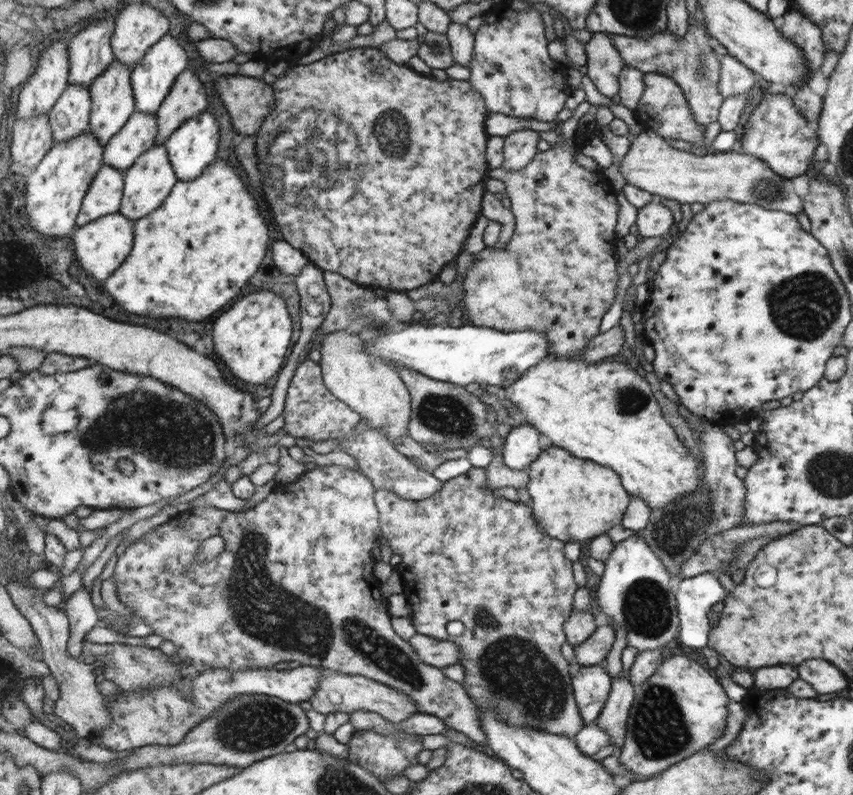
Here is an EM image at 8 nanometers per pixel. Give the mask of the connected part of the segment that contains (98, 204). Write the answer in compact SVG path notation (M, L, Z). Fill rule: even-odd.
M104 165L96 174L96 178L85 195L80 215L77 219L78 227L92 223L101 217L119 213L124 199L125 172Z

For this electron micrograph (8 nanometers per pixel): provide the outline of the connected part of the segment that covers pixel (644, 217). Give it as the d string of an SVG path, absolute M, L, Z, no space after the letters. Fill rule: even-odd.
M655 199L650 200L636 211L633 227L641 237L646 239L661 237L661 234L665 234L673 226L669 208L665 208L663 203L659 203Z

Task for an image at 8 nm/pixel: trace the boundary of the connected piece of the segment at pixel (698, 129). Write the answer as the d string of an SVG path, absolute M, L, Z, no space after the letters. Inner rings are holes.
M642 73L642 81L644 85L641 98L633 108L636 120L661 137L689 142L694 147L705 146L703 142L705 127L696 123L680 85L661 73Z

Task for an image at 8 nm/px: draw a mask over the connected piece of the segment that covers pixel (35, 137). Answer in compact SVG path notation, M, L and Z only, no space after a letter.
M49 114L17 118L13 126L10 154L14 162L33 170L56 142Z

